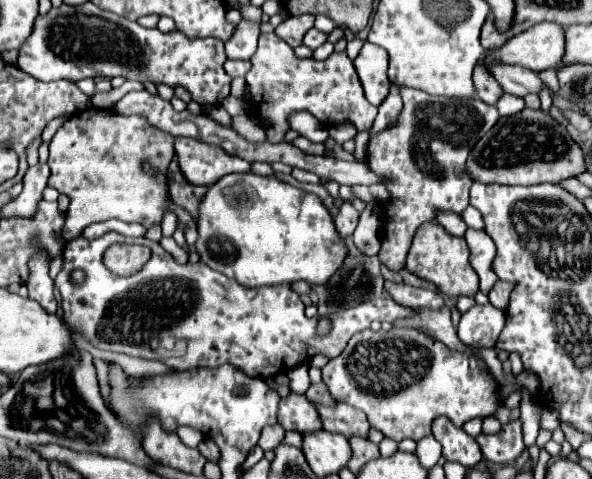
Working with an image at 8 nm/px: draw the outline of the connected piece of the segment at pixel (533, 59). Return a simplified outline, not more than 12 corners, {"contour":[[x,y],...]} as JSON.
{"contour":[[536,24],[484,56],[486,66],[556,68],[564,28]]}

